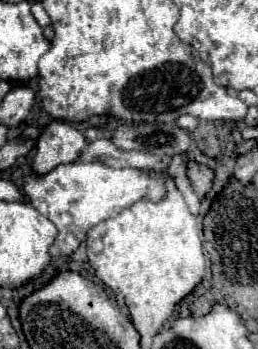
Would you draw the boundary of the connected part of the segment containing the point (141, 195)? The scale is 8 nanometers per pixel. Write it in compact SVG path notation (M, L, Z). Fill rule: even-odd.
M76 161L68 165L58 165L54 171L46 175L32 175L24 179L24 193L32 207L36 207L42 215L46 215L58 227L56 243L82 243L86 233L122 209L130 207L140 199L160 201L166 195L166 179L152 177L142 169L112 169L104 163L96 161Z

